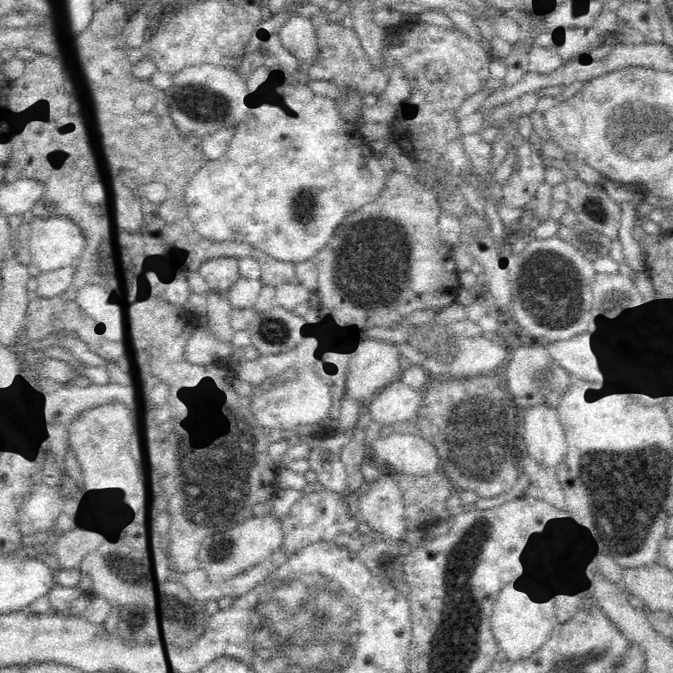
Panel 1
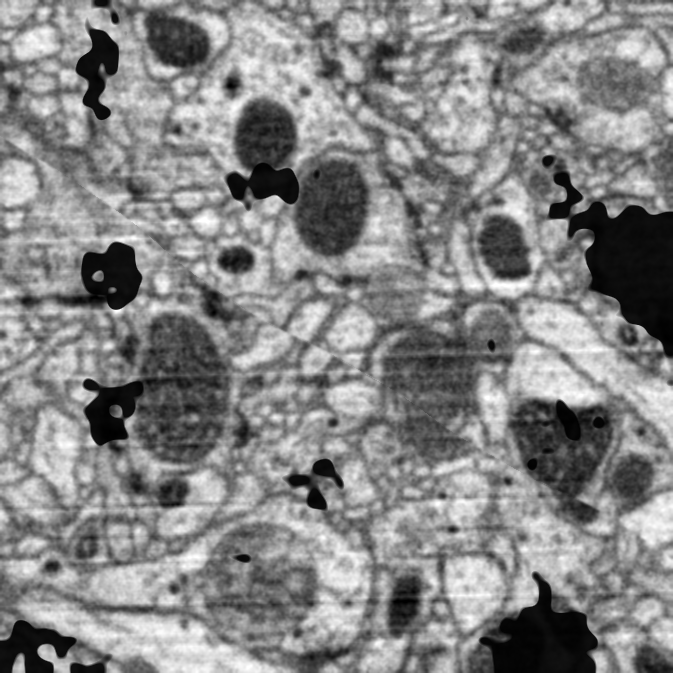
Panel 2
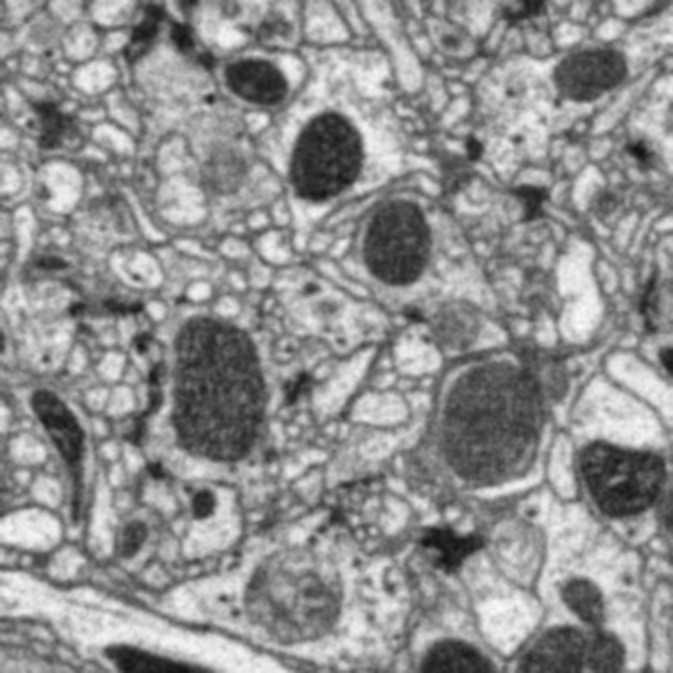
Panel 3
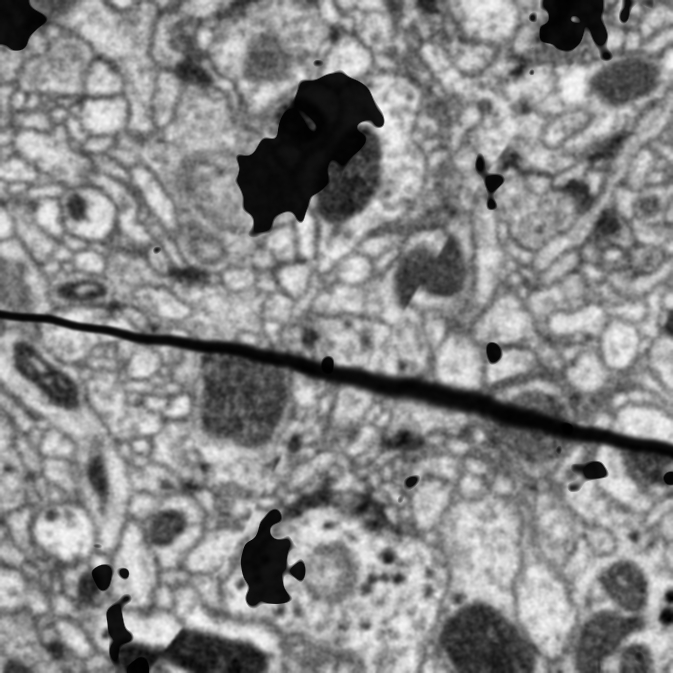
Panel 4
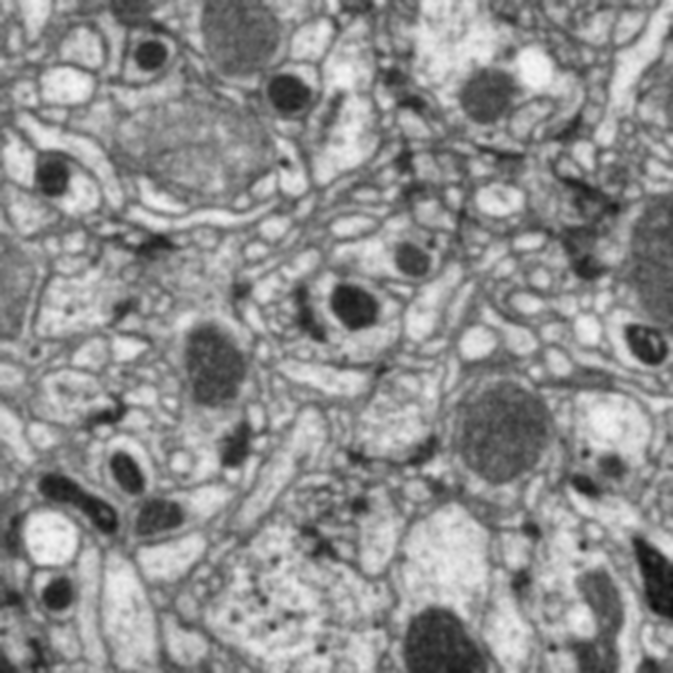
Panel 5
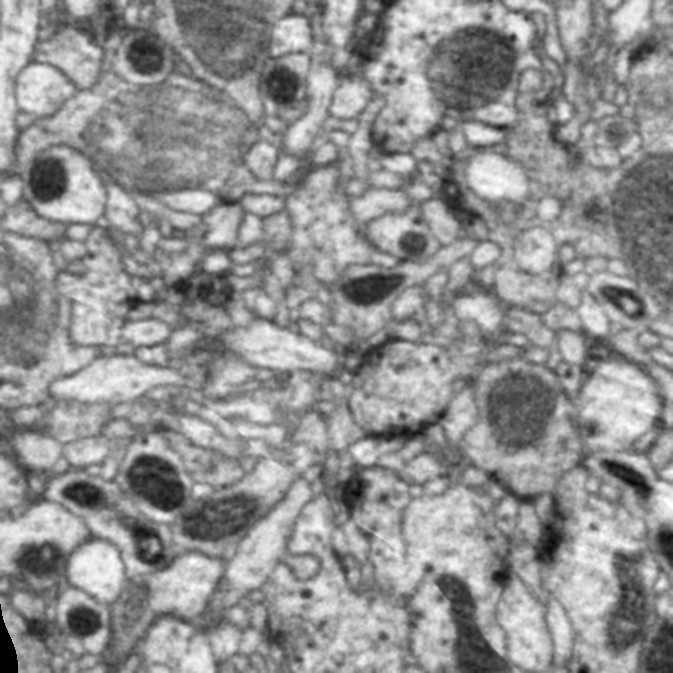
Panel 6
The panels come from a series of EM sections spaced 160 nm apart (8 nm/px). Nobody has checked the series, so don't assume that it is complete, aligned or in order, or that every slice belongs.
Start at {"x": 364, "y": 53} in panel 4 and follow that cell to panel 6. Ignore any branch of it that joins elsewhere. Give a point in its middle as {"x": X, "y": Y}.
{"x": 292, "y": 34}

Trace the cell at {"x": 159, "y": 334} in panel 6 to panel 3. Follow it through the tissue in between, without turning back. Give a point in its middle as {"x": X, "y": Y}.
{"x": 110, "y": 369}

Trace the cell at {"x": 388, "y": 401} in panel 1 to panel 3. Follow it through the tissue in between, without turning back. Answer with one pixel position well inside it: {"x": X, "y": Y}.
{"x": 416, "y": 354}

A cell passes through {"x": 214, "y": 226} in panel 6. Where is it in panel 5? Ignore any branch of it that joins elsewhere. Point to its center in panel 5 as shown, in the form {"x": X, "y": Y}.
{"x": 202, "y": 337}

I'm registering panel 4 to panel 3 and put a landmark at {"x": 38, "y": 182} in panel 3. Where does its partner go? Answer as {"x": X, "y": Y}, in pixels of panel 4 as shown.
{"x": 62, "y": 209}

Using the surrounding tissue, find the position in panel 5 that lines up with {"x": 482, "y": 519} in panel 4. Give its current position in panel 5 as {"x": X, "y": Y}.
{"x": 442, "y": 542}

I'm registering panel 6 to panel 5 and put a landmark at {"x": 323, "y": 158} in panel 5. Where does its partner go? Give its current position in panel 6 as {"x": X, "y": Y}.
{"x": 313, "y": 145}

